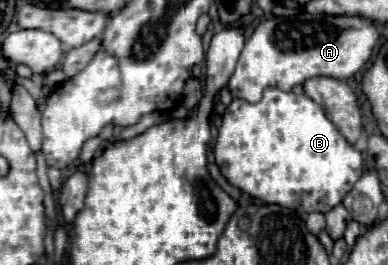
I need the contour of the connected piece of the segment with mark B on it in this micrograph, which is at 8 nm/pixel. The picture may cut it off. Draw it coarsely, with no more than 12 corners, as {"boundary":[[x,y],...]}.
{"boundary":[[307,94],[235,98],[221,174],[267,204],[329,212],[363,156]]}

